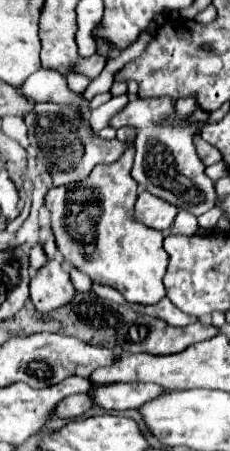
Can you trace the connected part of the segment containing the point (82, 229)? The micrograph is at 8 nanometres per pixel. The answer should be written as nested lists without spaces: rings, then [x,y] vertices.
[[[121,127],[117,129],[117,139],[127,143],[127,149],[117,161],[93,167],[89,179],[81,183],[53,187],[47,193],[45,207],[51,211],[55,243],[65,261],[87,273],[93,283],[117,289],[127,301],[151,305],[165,297],[163,275],[167,269],[167,253],[163,249],[163,233],[151,231],[151,227],[133,219],[137,201],[137,181],[131,177],[135,131]]]

